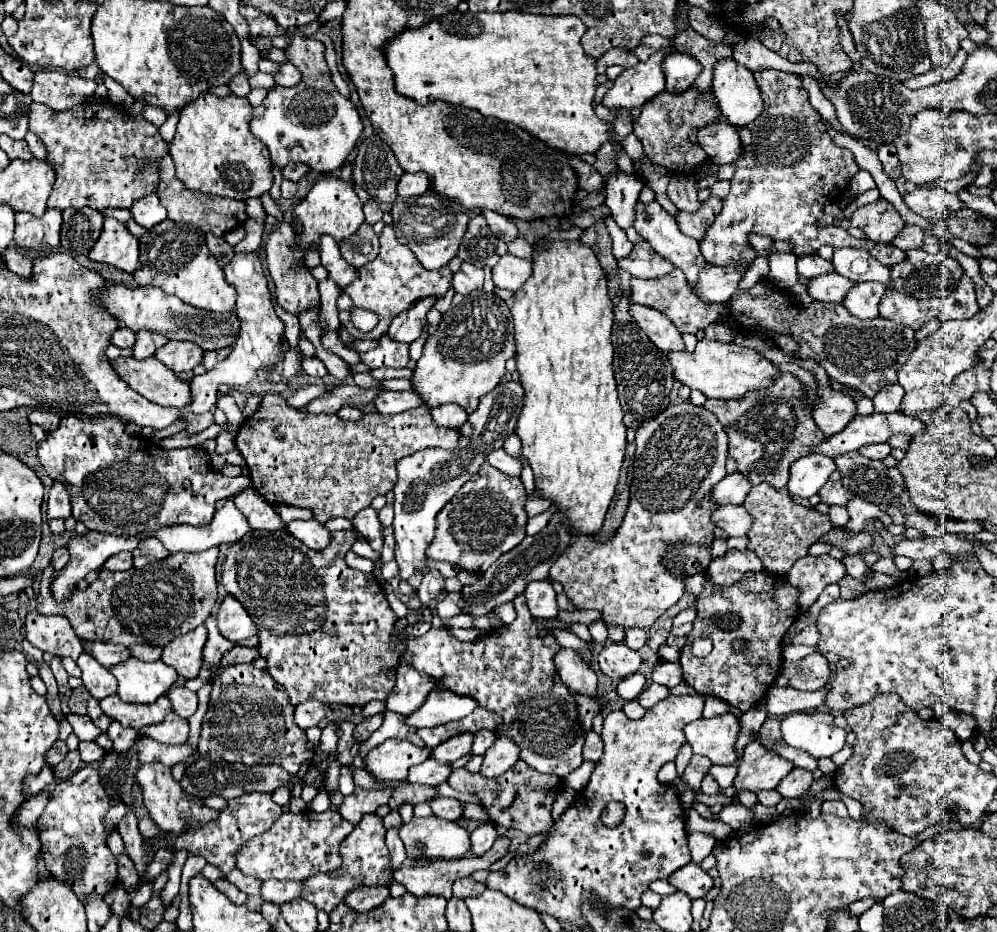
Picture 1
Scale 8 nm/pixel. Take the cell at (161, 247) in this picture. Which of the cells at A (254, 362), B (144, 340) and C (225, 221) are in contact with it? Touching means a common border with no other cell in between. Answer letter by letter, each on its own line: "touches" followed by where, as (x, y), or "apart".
A: touches (232, 287)
B: apart
C: touches (187, 222)

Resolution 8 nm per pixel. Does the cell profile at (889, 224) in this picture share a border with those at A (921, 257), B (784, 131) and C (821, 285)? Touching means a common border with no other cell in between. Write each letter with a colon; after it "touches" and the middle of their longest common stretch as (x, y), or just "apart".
A: apart
B: touches (878, 242)
C: apart

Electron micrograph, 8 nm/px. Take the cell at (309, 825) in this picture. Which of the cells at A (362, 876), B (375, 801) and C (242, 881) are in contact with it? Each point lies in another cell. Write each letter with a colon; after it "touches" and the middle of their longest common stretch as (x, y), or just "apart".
A: touches (340, 857)
B: touches (343, 817)
C: touches (248, 875)

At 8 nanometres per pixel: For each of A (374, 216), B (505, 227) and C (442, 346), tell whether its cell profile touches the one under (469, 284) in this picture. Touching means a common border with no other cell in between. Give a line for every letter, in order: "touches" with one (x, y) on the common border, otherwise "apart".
A: apart
B: apart
C: touches (468, 293)

